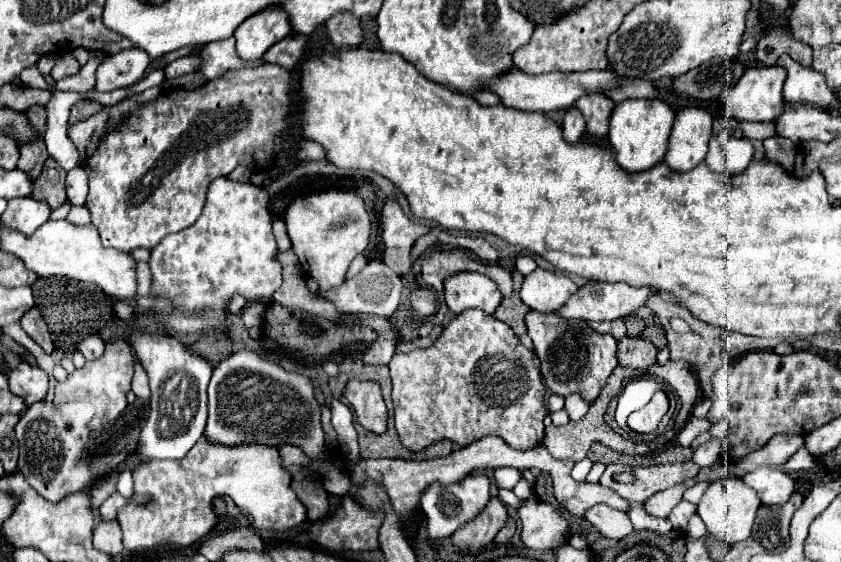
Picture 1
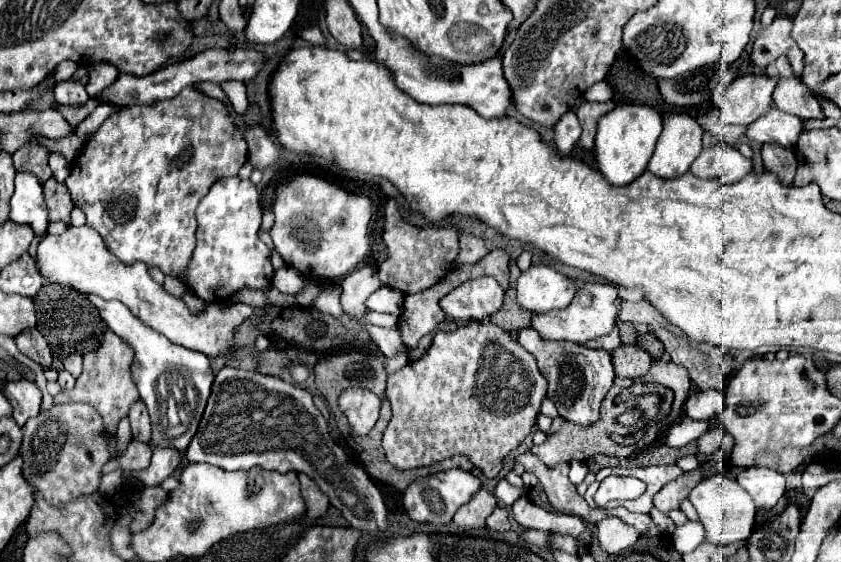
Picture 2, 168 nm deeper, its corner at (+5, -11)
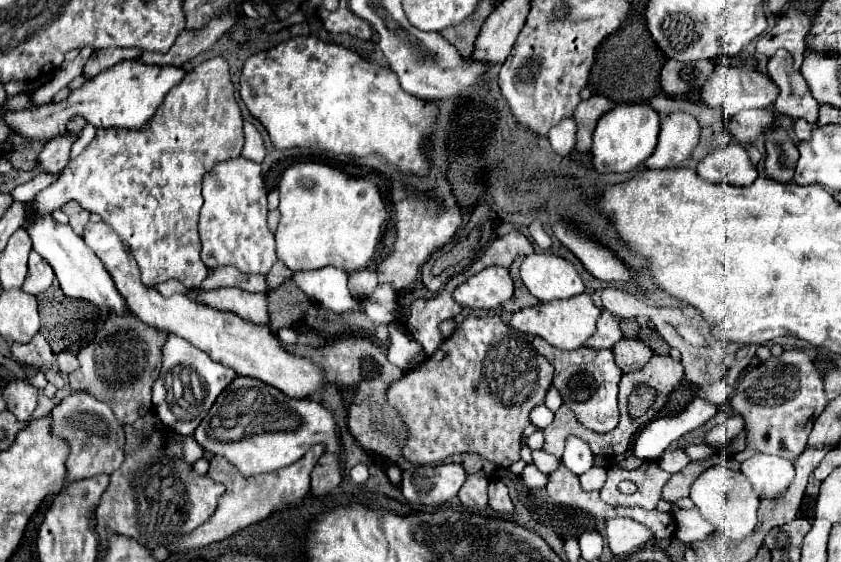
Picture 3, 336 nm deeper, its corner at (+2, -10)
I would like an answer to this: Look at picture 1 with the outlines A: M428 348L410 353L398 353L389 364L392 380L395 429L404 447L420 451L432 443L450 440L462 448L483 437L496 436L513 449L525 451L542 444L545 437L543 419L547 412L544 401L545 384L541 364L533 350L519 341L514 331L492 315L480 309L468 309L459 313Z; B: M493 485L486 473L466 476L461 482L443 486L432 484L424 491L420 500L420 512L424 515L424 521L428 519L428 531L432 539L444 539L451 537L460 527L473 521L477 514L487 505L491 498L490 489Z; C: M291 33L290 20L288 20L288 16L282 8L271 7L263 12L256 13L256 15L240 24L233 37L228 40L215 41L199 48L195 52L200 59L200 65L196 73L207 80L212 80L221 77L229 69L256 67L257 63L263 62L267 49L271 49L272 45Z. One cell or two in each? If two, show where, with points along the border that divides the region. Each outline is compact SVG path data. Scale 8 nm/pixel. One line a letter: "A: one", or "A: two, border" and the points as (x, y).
A: one
B: one
C: two, border (233, 36), (235, 52), (243, 60), (256, 63)

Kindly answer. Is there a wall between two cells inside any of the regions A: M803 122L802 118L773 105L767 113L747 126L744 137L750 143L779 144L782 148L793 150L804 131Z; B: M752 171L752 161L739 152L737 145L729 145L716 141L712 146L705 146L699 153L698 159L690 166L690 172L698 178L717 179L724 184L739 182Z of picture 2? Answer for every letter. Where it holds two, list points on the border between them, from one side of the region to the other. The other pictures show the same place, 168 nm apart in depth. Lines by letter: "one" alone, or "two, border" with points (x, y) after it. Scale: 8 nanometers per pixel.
A: one
B: one

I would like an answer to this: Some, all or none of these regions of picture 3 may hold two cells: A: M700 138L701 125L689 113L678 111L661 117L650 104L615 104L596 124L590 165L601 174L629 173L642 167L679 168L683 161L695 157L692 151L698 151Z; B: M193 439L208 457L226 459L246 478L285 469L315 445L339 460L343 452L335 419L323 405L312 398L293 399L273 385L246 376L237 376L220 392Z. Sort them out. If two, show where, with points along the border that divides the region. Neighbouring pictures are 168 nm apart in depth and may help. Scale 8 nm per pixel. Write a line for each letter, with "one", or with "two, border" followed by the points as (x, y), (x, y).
A: two, border (662, 117), (657, 142), (644, 161), (644, 166)
B: one

